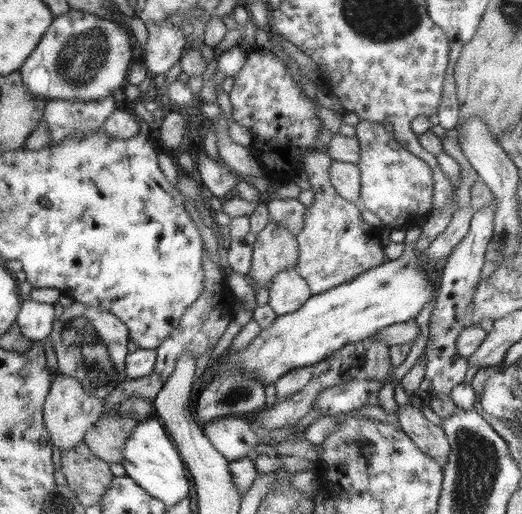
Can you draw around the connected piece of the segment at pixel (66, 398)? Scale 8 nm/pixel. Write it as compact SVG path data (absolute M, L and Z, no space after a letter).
M56 373L43 407L43 421L52 444L60 450L73 448L84 441L85 434L103 415L104 401L91 395L75 378Z

